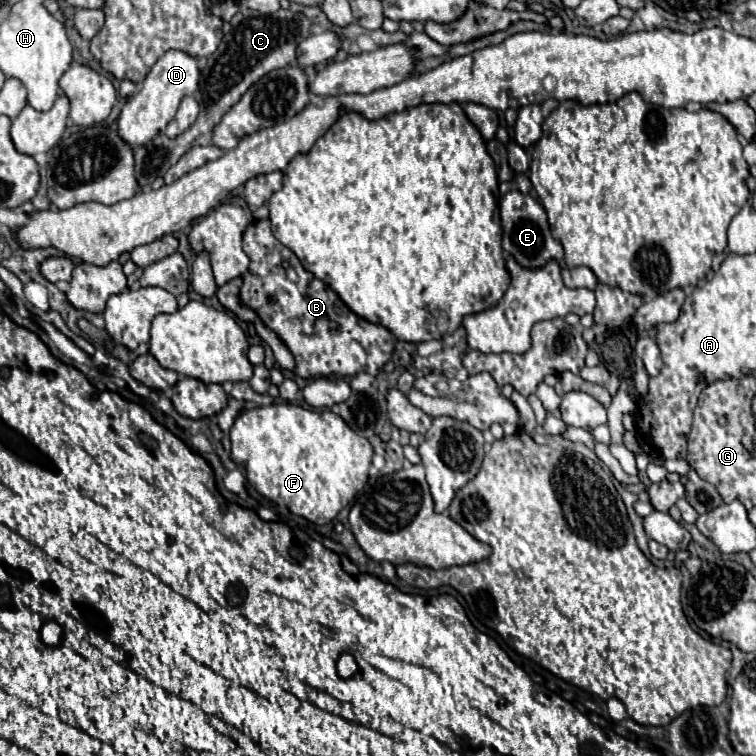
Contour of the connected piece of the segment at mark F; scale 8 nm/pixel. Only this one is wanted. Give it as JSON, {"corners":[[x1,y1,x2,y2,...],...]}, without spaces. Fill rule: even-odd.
{"corners":[[270,404,262,408,242,410,232,430,232,460,244,470,248,482,268,500,288,506,290,512,314,522,328,524,336,514,352,503,364,490,368,468,374,456,372,444,358,436,350,426,330,410,306,410,296,404]]}

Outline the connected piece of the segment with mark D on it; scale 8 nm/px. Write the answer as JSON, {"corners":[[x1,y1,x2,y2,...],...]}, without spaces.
{"corners":[[168,50,152,66,146,80,142,82,142,88,134,96,130,96,126,106,122,108,122,112,118,116,118,134,132,146,148,144,174,118,180,100,198,90,198,80,200,80,198,58,194,58,182,50]]}

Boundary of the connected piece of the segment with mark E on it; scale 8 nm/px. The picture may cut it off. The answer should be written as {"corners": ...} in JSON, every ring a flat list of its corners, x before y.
{"corners":[[510,190,503,195,498,203,500,218,502,218,502,228,504,228,504,238,502,238,502,248,512,254,522,266,526,268,540,268,544,266,550,258,562,260,564,252,560,242,556,242,550,234,550,226,546,220,546,212,540,206,538,200,534,200,530,194,522,194,518,190]]}

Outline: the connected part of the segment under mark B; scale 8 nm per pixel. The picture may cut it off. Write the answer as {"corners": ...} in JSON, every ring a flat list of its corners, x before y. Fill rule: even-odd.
{"corners":[[254,220,246,232,244,232,244,252,250,258,250,268,242,274,242,290,240,290,240,300,244,306,252,308,260,320,274,330,280,340,288,346,288,350,296,358,296,374,302,378,320,378,320,376,356,376,360,372,370,372,376,376,382,372,384,364,390,360,394,352,394,336,390,334,388,328,380,324,372,324,360,316,356,316,322,280,318,280,314,274,304,270,296,254,280,244,272,230,270,230,270,220],[282,262,288,262,288,270,282,268]]}

